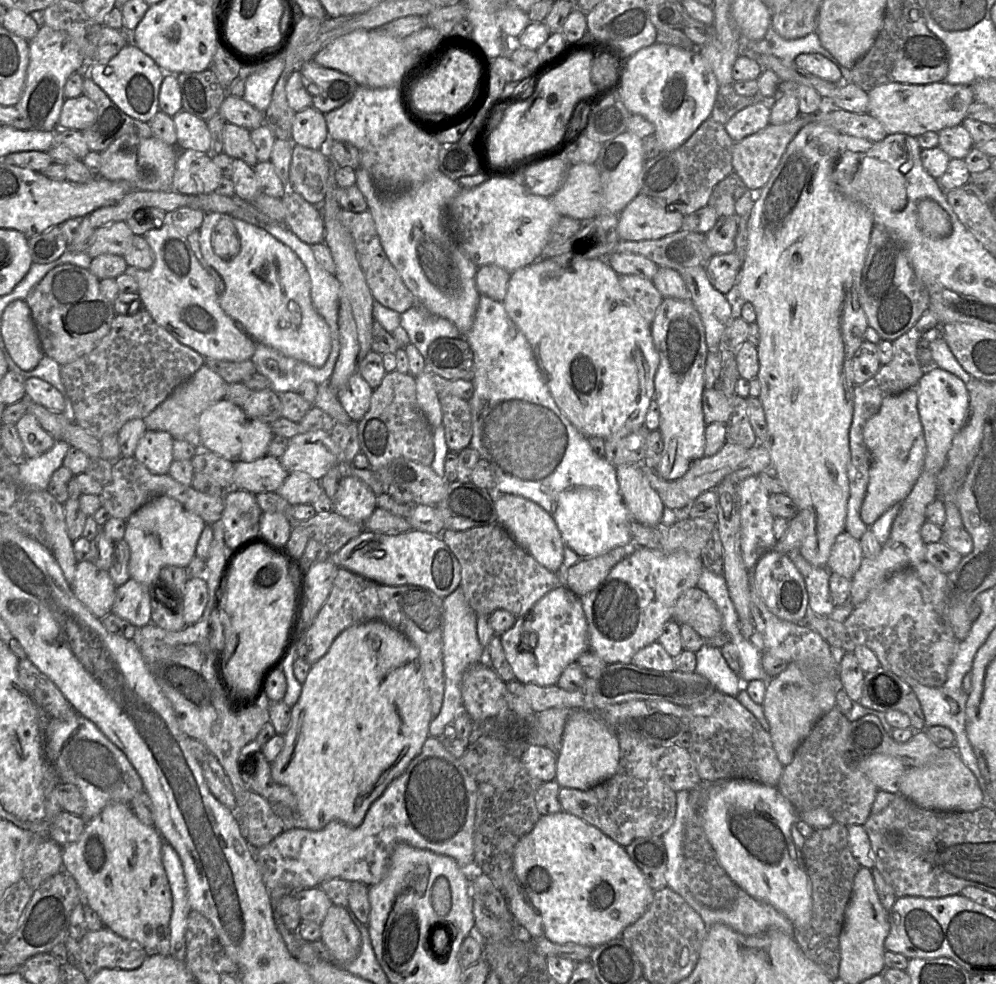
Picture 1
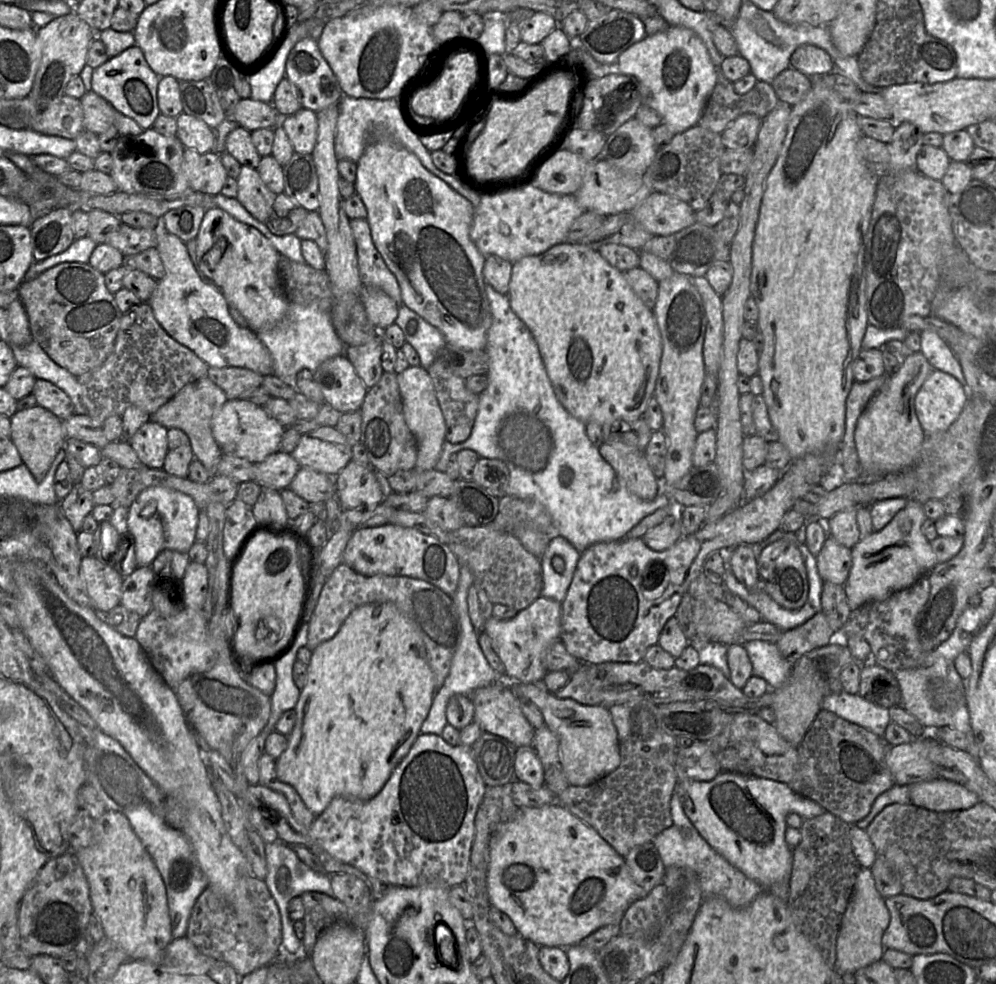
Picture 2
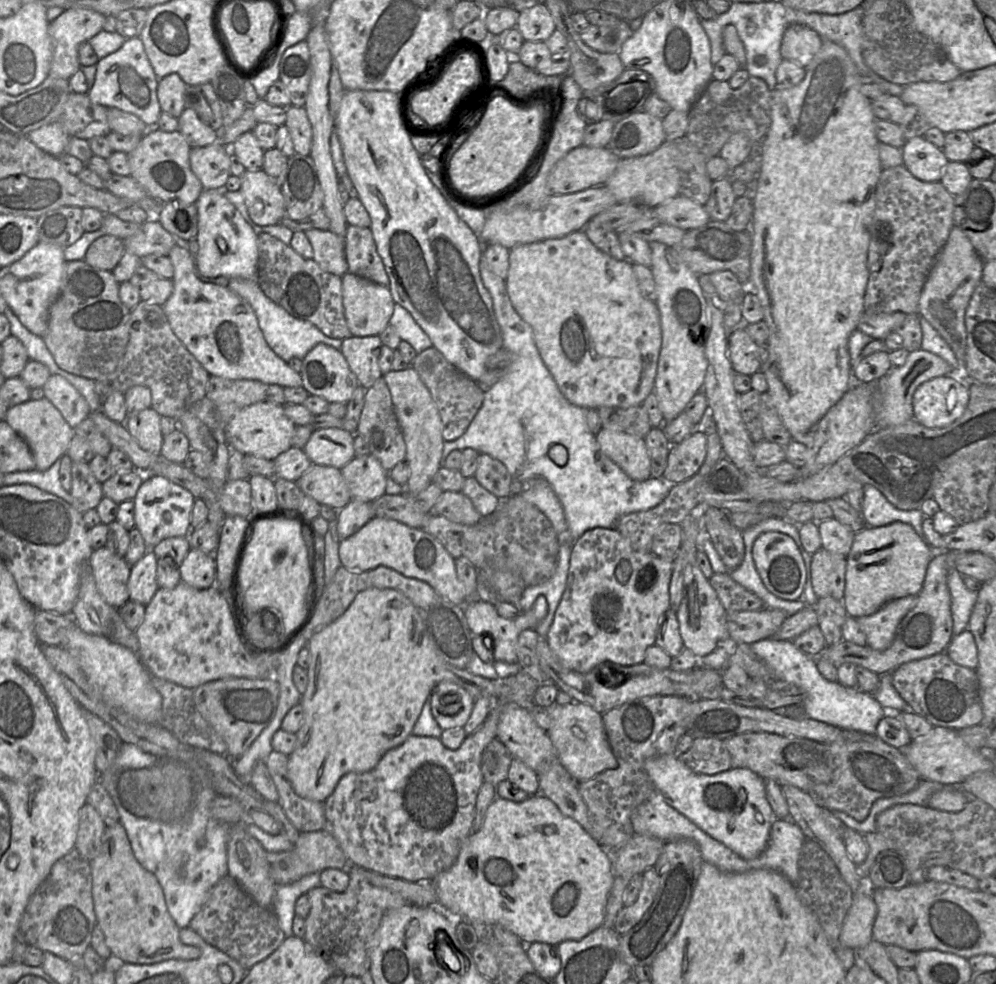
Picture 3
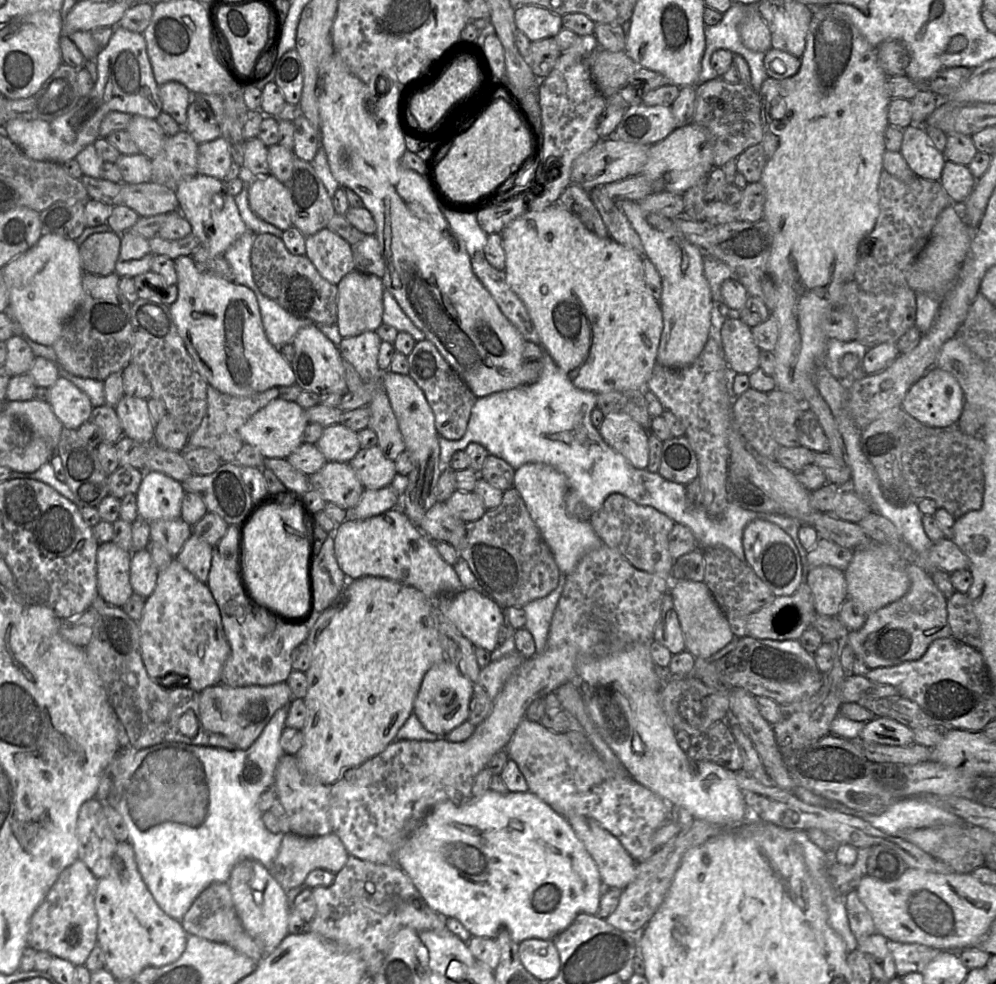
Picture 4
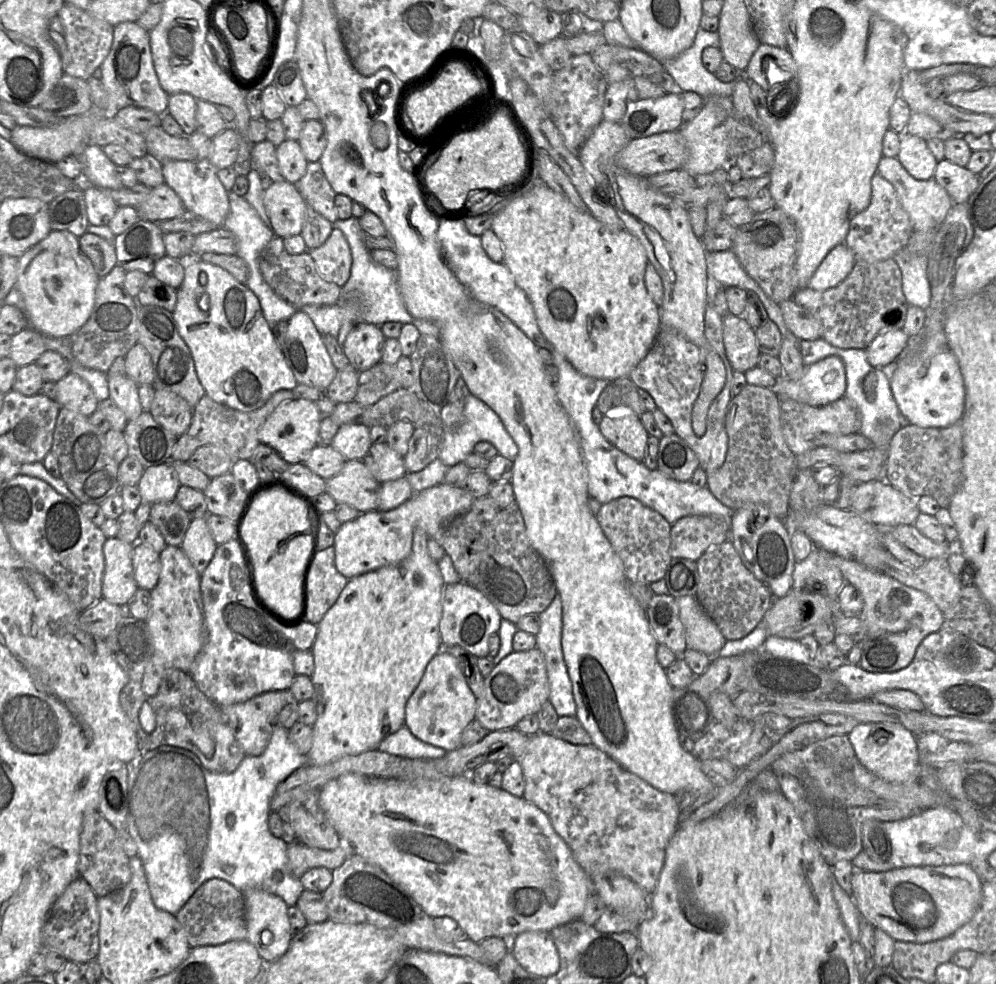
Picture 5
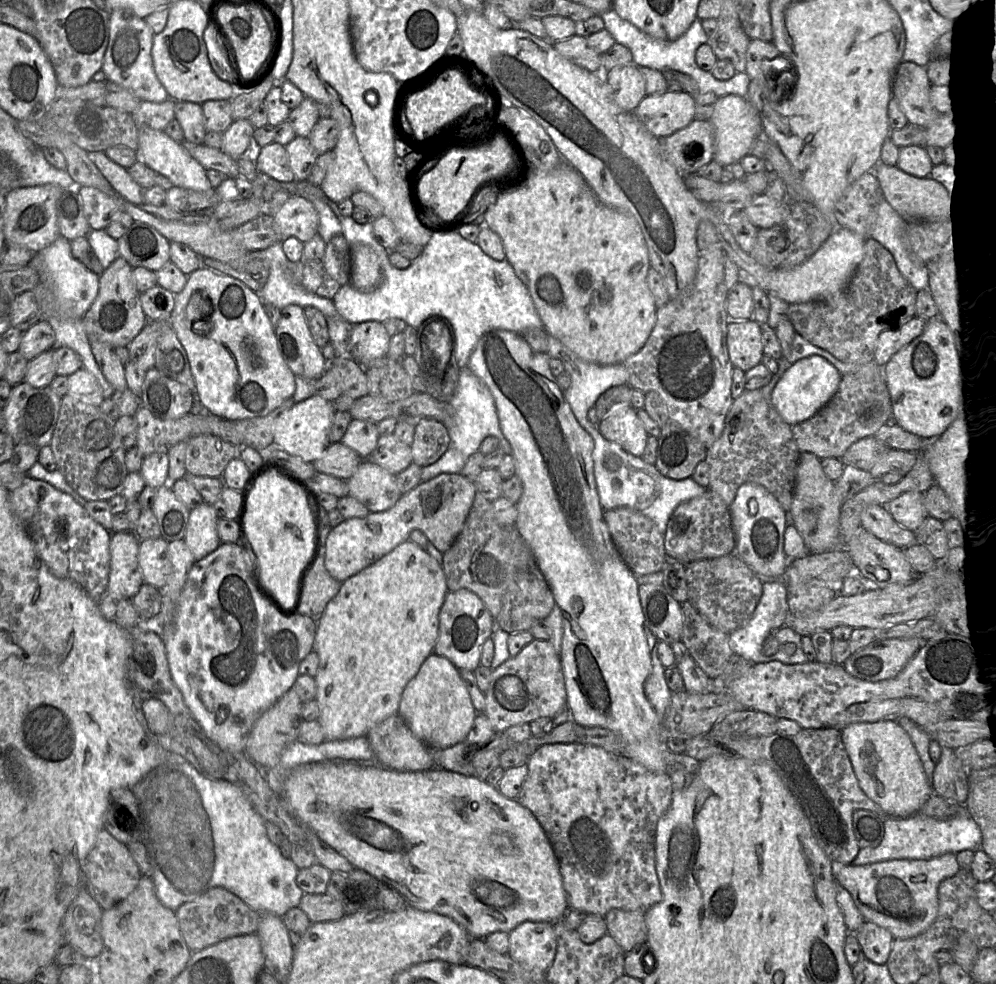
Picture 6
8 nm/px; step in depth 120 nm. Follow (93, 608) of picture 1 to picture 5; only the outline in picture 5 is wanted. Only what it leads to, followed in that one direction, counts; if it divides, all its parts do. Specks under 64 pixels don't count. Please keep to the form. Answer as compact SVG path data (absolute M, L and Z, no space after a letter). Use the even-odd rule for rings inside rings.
M117 537L106 538L103 544L102 598L122 607L138 589L133 575L132 551L133 545Z

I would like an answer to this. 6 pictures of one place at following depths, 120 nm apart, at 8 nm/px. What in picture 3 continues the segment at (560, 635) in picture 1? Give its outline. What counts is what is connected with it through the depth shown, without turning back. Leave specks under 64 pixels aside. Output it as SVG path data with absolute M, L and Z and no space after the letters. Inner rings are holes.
M539 596L530 610L521 612L514 619L503 618L498 614L495 605L483 600L468 602L462 607L472 634L474 636L484 636L485 645L493 652L495 661L507 663L518 662L517 641L520 633L526 629L535 629L548 613L548 603L544 596Z

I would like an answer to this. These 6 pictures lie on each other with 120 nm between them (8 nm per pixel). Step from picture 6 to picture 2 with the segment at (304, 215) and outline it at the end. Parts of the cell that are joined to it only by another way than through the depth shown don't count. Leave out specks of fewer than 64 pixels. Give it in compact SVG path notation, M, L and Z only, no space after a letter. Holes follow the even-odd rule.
M241 165L236 180L238 184L236 199L254 218L266 224L278 194L268 189L257 169L245 165Z

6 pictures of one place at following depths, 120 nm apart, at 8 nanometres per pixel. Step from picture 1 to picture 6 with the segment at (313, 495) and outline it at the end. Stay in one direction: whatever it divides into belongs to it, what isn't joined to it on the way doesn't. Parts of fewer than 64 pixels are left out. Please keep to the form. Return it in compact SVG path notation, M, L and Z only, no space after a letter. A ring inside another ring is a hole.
M364 459L355 473L346 480L348 495L364 504L369 512L385 511L401 497L396 475L371 460Z

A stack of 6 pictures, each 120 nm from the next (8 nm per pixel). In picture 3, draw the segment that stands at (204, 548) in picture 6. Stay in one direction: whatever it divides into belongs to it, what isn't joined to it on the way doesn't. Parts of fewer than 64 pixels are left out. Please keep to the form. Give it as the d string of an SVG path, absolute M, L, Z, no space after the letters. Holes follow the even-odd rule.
M191 548L179 566L181 581L197 589L207 589L216 583L214 555Z

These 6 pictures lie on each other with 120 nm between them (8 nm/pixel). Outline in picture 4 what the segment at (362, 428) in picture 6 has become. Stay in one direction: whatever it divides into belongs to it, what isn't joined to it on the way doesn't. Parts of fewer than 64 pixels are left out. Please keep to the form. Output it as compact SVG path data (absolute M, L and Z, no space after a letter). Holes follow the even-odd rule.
M339 423L325 426L315 445L327 462L349 462L361 449L357 432Z

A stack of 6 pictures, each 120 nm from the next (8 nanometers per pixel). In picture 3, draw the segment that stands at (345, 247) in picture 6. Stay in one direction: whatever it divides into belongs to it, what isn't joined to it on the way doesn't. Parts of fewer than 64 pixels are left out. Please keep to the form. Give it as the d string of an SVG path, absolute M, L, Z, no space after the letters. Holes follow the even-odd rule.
M310 229L304 232L313 248L313 260L321 269L340 277L348 273L345 237L329 230Z

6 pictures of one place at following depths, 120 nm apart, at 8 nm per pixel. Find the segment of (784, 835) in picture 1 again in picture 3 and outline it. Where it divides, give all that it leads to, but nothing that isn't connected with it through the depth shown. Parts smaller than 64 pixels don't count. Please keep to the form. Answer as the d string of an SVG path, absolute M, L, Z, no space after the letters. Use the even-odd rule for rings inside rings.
M676 750L674 754L658 755L645 761L645 770L653 788L671 807L741 858L757 858L766 849L771 827L778 820L766 797L765 779L746 768L731 768L714 775L698 774L686 766L679 755Z

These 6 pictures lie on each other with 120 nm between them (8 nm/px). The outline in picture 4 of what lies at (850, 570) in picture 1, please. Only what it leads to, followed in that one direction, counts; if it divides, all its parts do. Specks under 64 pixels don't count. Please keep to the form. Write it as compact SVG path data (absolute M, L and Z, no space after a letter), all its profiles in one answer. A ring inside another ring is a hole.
M830 565L810 567L806 588L811 593L816 613L820 615L837 616L847 598L844 572Z

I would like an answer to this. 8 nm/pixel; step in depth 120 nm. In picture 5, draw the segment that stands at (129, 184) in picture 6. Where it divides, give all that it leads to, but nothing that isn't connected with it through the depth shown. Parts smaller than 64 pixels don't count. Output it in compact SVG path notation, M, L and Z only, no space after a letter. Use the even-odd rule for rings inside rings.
M89 145L82 156L83 178L101 189L120 189L123 186L117 176L116 165L105 155L101 147Z

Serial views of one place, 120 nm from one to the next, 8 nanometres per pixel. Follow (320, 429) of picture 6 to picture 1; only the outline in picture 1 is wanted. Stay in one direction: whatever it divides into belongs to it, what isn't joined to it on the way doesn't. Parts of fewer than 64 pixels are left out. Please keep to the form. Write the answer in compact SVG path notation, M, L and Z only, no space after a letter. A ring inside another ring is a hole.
M221 399L205 409L199 418L201 448L226 460L252 462L267 455L268 446L274 437L269 424L249 418L241 407Z

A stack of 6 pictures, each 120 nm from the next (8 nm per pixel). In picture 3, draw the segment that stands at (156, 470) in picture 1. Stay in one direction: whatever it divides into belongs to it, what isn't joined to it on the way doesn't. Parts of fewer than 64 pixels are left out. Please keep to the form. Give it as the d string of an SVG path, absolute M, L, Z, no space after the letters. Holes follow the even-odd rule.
M151 407L133 413L126 418L124 427L138 445L153 455L161 455L163 434L160 415Z

